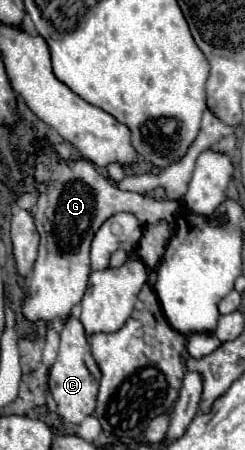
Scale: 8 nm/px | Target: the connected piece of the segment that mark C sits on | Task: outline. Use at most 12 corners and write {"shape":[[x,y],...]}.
{"shape":[[70,315],[50,369],[56,413],[72,425],[94,413],[100,367]]}

